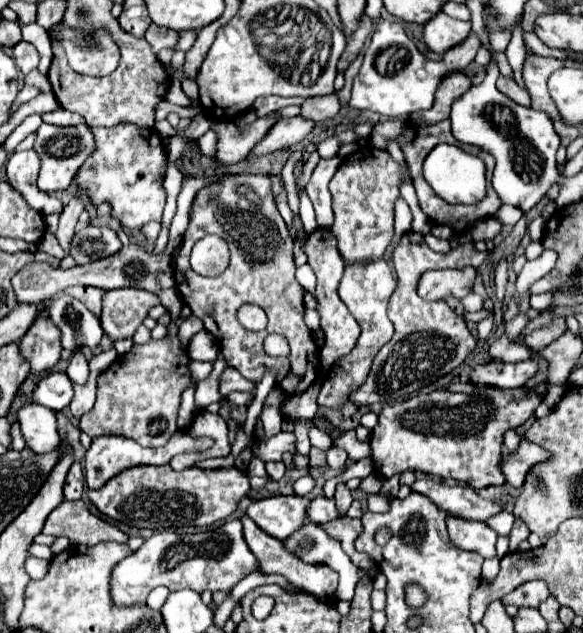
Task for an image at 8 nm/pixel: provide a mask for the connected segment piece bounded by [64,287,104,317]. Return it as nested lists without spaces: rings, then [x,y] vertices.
[[[69,287],[64,293],[78,299],[78,301],[82,301],[94,315],[100,317],[104,290],[96,287]]]

